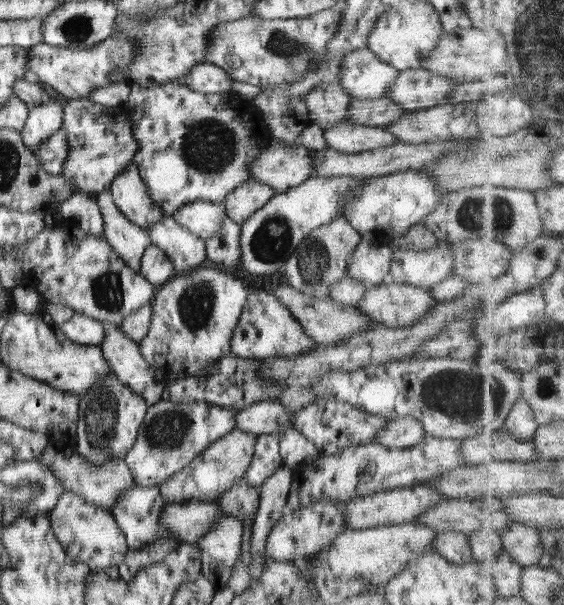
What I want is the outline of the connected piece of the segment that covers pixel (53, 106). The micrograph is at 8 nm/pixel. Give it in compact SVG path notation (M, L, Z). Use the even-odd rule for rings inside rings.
M48 98L43 105L31 107L21 130L24 145L34 152L62 127L63 121L63 107L55 100Z

